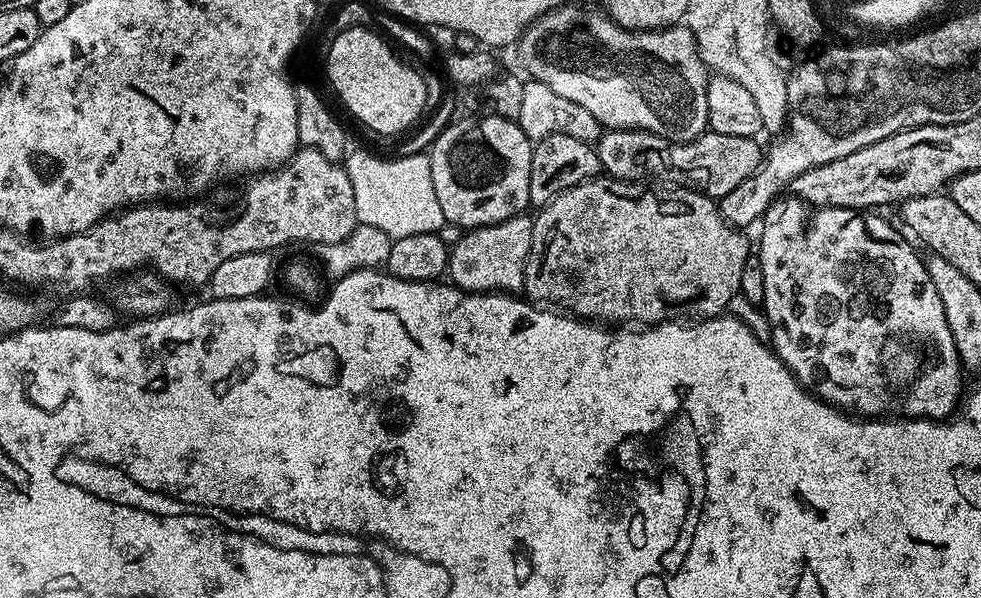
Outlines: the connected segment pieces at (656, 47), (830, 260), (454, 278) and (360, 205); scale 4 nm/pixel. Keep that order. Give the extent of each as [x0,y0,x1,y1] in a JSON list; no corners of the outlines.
[[518,2,710,144],[758,198,962,420],[447,214,533,294],[346,150,446,238]]

